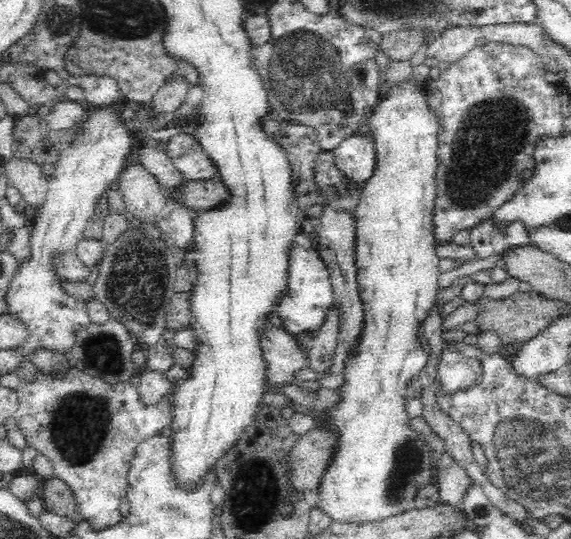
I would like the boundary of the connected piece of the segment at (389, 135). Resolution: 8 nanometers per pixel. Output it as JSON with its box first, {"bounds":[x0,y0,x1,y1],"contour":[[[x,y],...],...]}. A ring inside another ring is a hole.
{"bounds":[318,76,442,522],"contour":[[[408,76],[403,80],[396,80],[395,82],[386,83],[383,87],[383,94],[379,100],[373,105],[371,114],[368,118],[368,125],[372,135],[374,137],[374,147],[376,153],[376,167],[368,179],[363,184],[363,192],[360,203],[357,208],[354,209],[353,219],[355,222],[355,258],[358,275],[358,284],[360,284],[360,294],[363,300],[364,306],[364,335],[362,335],[362,345],[358,349],[358,355],[348,361],[348,367],[346,367],[346,380],[348,383],[340,387],[342,392],[342,405],[330,413],[330,423],[319,424],[318,426],[328,426],[328,428],[340,428],[342,430],[343,439],[341,445],[341,451],[334,457],[334,463],[326,475],[322,477],[322,491],[319,493],[320,501],[318,506],[322,506],[326,512],[332,514],[334,520],[354,520],[354,522],[361,522],[362,520],[378,520],[384,519],[389,515],[400,513],[410,509],[409,501],[415,494],[416,488],[422,485],[424,482],[430,482],[434,480],[434,463],[435,456],[432,451],[428,448],[427,443],[419,438],[418,434],[410,429],[408,426],[408,415],[405,412],[403,406],[403,395],[408,393],[406,390],[406,383],[415,375],[417,376],[419,371],[425,367],[429,361],[429,355],[422,351],[420,344],[418,343],[418,328],[417,321],[425,317],[430,311],[432,304],[436,299],[436,295],[441,287],[438,286],[438,277],[440,277],[440,271],[438,270],[438,261],[440,261],[440,254],[438,254],[439,243],[437,242],[435,234],[435,226],[433,223],[433,215],[436,200],[436,187],[437,187],[437,168],[439,163],[438,156],[438,133],[442,128],[440,124],[440,116],[438,112],[434,110],[434,106],[430,104],[430,96],[428,96],[428,90],[426,85],[418,83],[414,76]]]}

